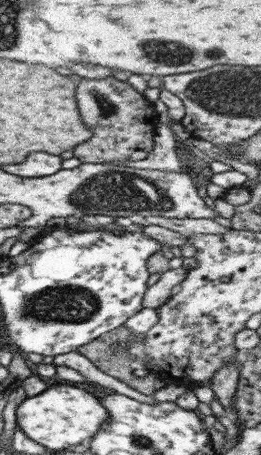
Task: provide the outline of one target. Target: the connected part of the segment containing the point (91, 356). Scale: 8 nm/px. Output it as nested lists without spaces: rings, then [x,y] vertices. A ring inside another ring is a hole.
[[[122,324],[80,346],[77,352],[88,358],[100,372],[124,382],[142,394],[152,395],[165,384],[160,376],[148,374],[138,378],[132,373],[137,364],[134,355],[129,354],[127,349],[133,334],[136,333]]]

